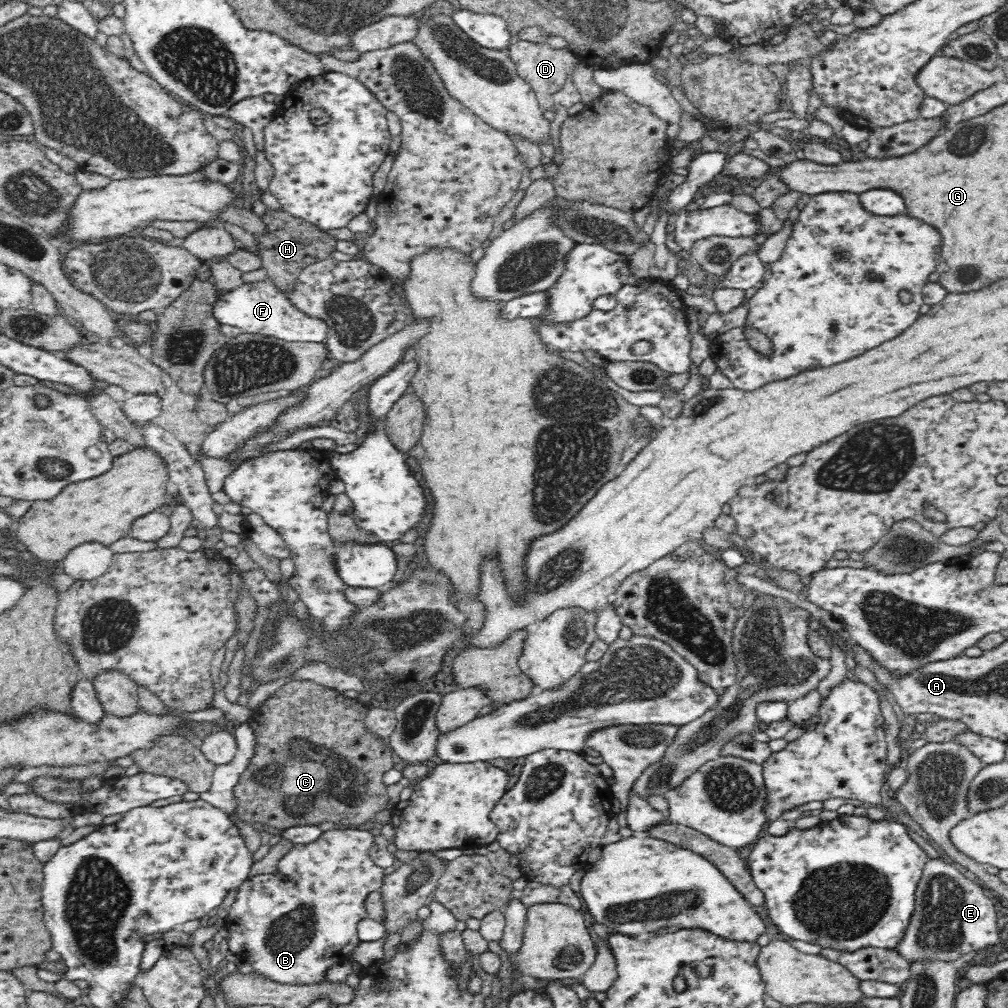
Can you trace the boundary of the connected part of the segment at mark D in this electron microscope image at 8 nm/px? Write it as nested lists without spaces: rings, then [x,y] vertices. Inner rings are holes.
[[[519,40],[508,45],[508,55],[516,65],[517,73],[538,94],[538,98],[550,98],[558,92],[578,59],[567,47],[552,49],[545,42],[533,43]]]

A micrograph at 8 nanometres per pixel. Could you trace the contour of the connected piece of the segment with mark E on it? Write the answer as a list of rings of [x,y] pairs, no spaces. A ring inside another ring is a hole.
[[[929,859],[923,868],[923,875],[916,889],[916,906],[910,924],[904,933],[903,941],[895,949],[910,963],[915,961],[952,961],[962,954],[992,945],[998,947],[1000,939],[999,928],[996,925],[998,916],[994,900],[984,893],[984,890],[974,877],[960,871],[956,864],[948,864],[941,859]]]

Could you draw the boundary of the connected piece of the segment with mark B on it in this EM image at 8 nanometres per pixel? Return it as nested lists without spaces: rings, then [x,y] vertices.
[[[365,827],[349,828],[348,830],[328,830],[320,835],[318,840],[310,844],[296,844],[292,850],[286,852],[282,858],[277,862],[277,870],[289,879],[282,879],[276,873],[256,874],[256,876],[249,876],[236,890],[236,898],[231,905],[227,918],[225,920],[225,927],[228,929],[228,948],[230,952],[238,955],[245,960],[253,962],[254,971],[268,976],[276,982],[284,984],[310,984],[310,982],[320,982],[324,979],[325,972],[332,966],[336,965],[337,958],[346,956],[346,954],[353,952],[353,950],[360,944],[360,939],[357,933],[357,928],[360,921],[368,918],[368,911],[365,907],[365,902],[370,893],[374,890],[380,890],[384,884],[384,869],[380,868],[376,863],[370,859],[370,848],[372,848],[374,837]]]

